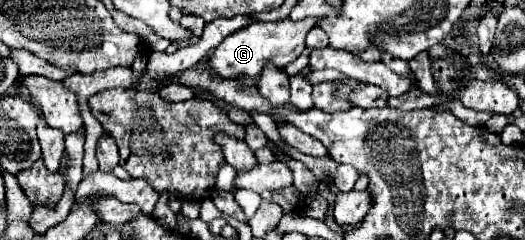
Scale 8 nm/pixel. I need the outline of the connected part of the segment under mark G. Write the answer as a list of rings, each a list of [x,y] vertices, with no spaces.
[[[282,19],[274,23],[252,23],[224,39],[220,47],[214,49],[212,57],[208,59],[208,67],[216,71],[216,75],[224,79],[258,79],[264,63],[272,61],[276,67],[286,67],[290,61],[294,61],[302,49],[306,47],[304,39],[312,27],[316,27],[318,19],[302,19],[302,21],[292,21],[292,19]]]

